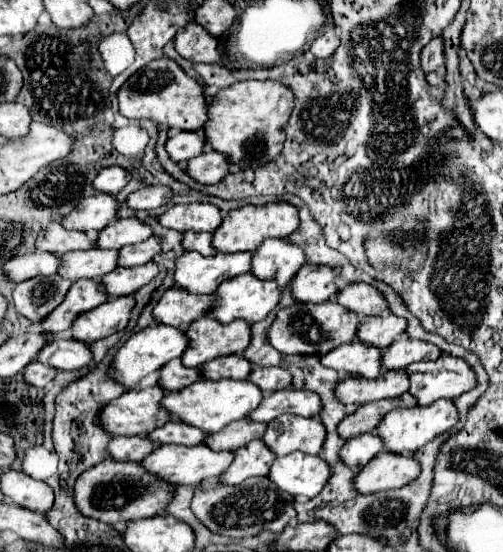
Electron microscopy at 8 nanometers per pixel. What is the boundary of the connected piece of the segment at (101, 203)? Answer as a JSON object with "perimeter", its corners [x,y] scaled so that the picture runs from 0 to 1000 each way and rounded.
{"perimeter":[[[189,351],[173,362],[161,362],[149,380],[125,391],[121,406],[133,417],[205,417],[213,406],[233,399],[233,366],[221,351]]]}

